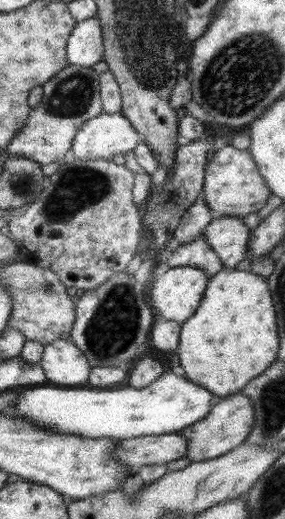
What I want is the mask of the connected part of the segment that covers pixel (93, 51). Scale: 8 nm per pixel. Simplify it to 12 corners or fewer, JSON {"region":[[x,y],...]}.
{"region":[[98,18],[78,21],[67,42],[68,65],[103,59]]}

